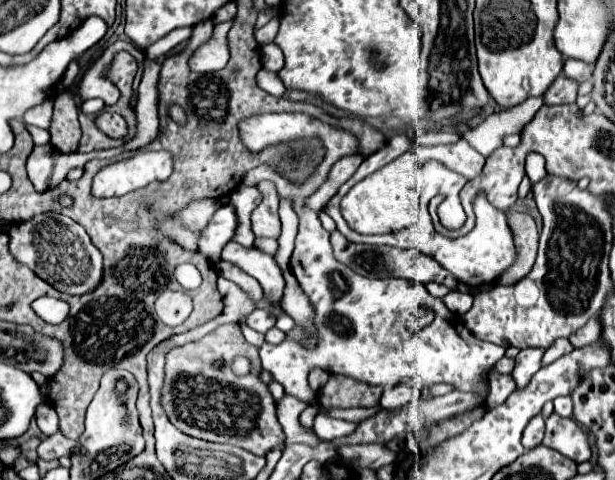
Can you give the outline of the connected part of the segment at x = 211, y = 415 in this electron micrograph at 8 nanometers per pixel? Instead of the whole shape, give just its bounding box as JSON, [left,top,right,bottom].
[161,325,285,455]

